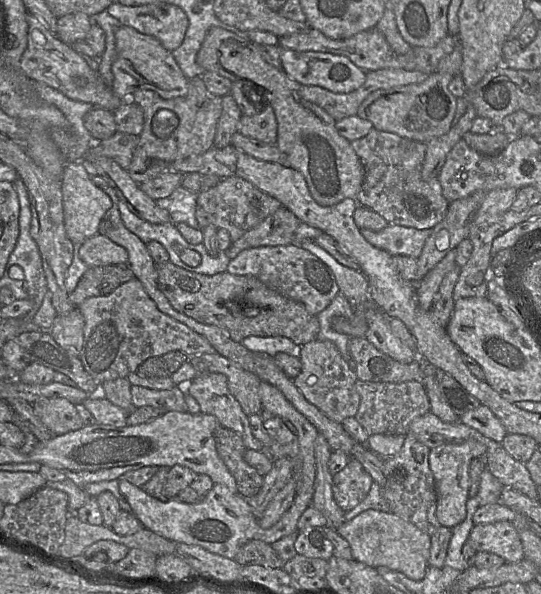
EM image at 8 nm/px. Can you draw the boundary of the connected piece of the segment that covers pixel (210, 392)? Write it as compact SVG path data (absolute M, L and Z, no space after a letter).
M224 374L196 376L186 383L185 392L197 400L202 413L215 416L220 425L237 432L247 449L263 450L263 444L252 434L248 415L229 391Z

